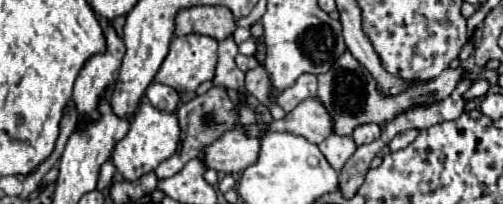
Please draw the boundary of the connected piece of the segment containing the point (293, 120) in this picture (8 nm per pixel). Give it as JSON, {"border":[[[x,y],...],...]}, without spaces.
{"border":[[[305,99],[299,103],[293,111],[289,111],[283,119],[267,123],[267,133],[277,131],[277,133],[293,133],[293,135],[303,135],[309,143],[319,145],[329,133],[333,133],[333,123],[325,107],[317,99]]]}

